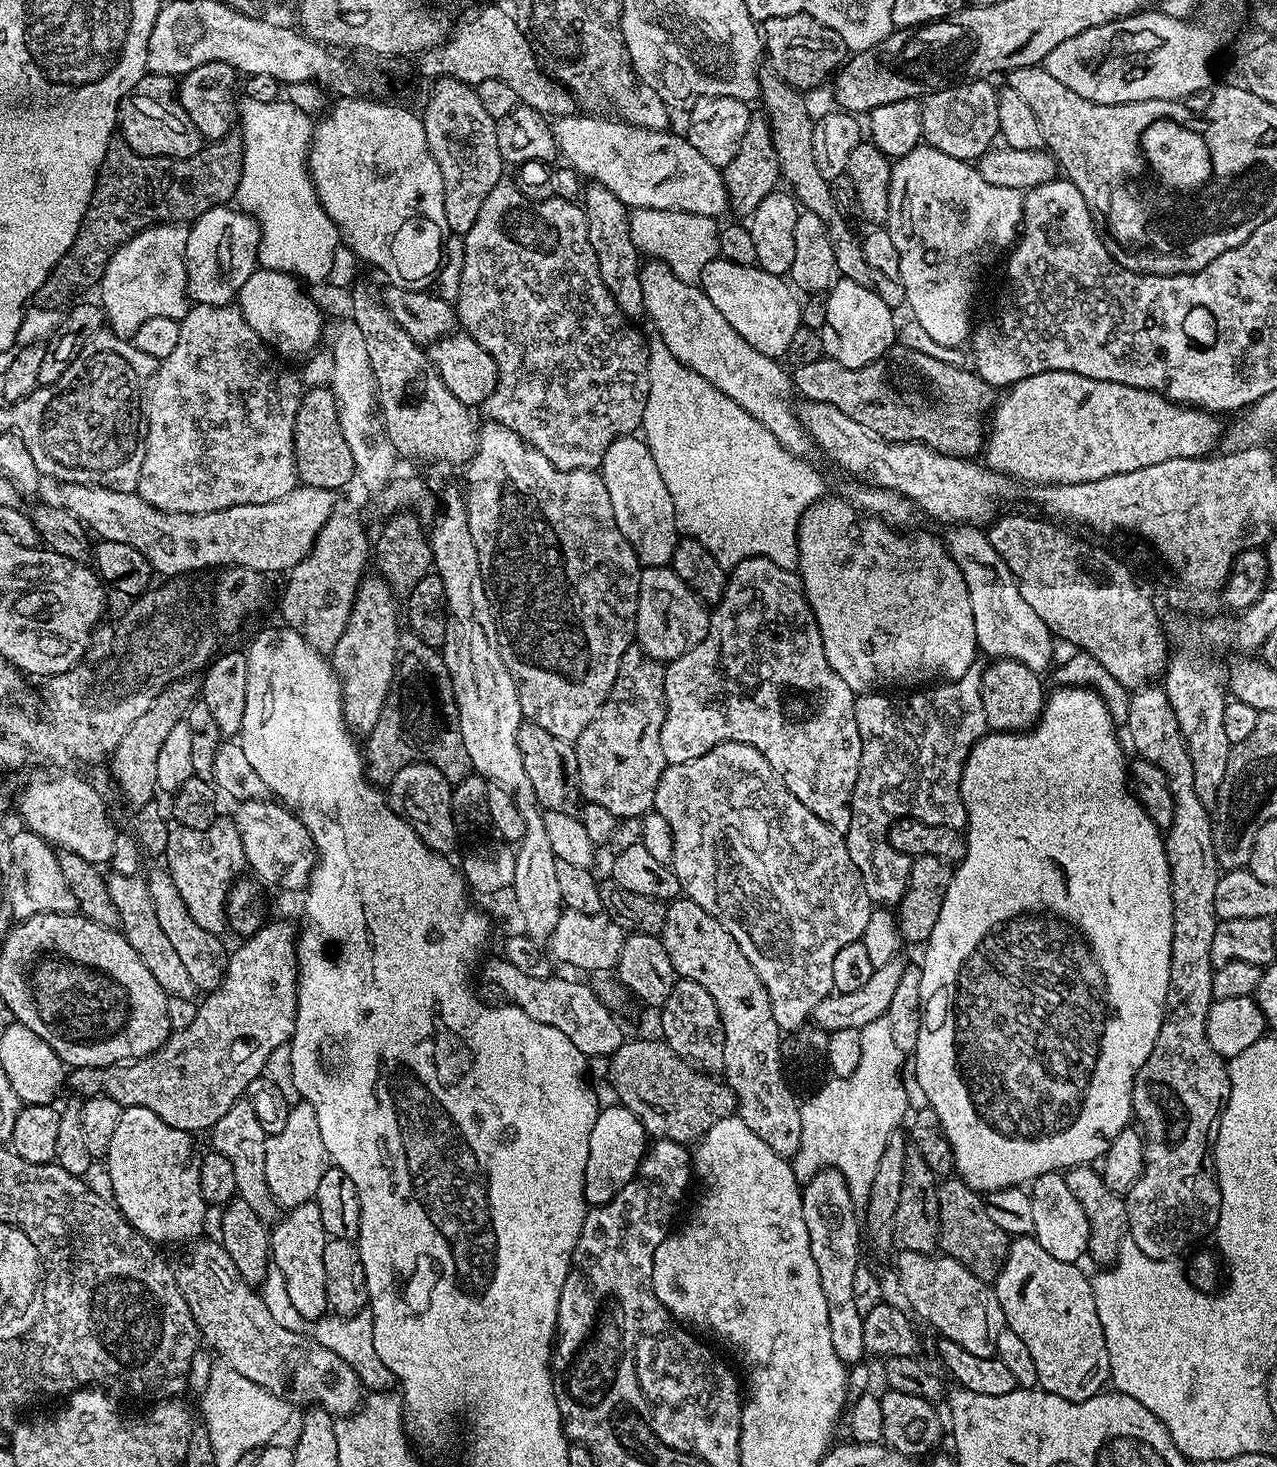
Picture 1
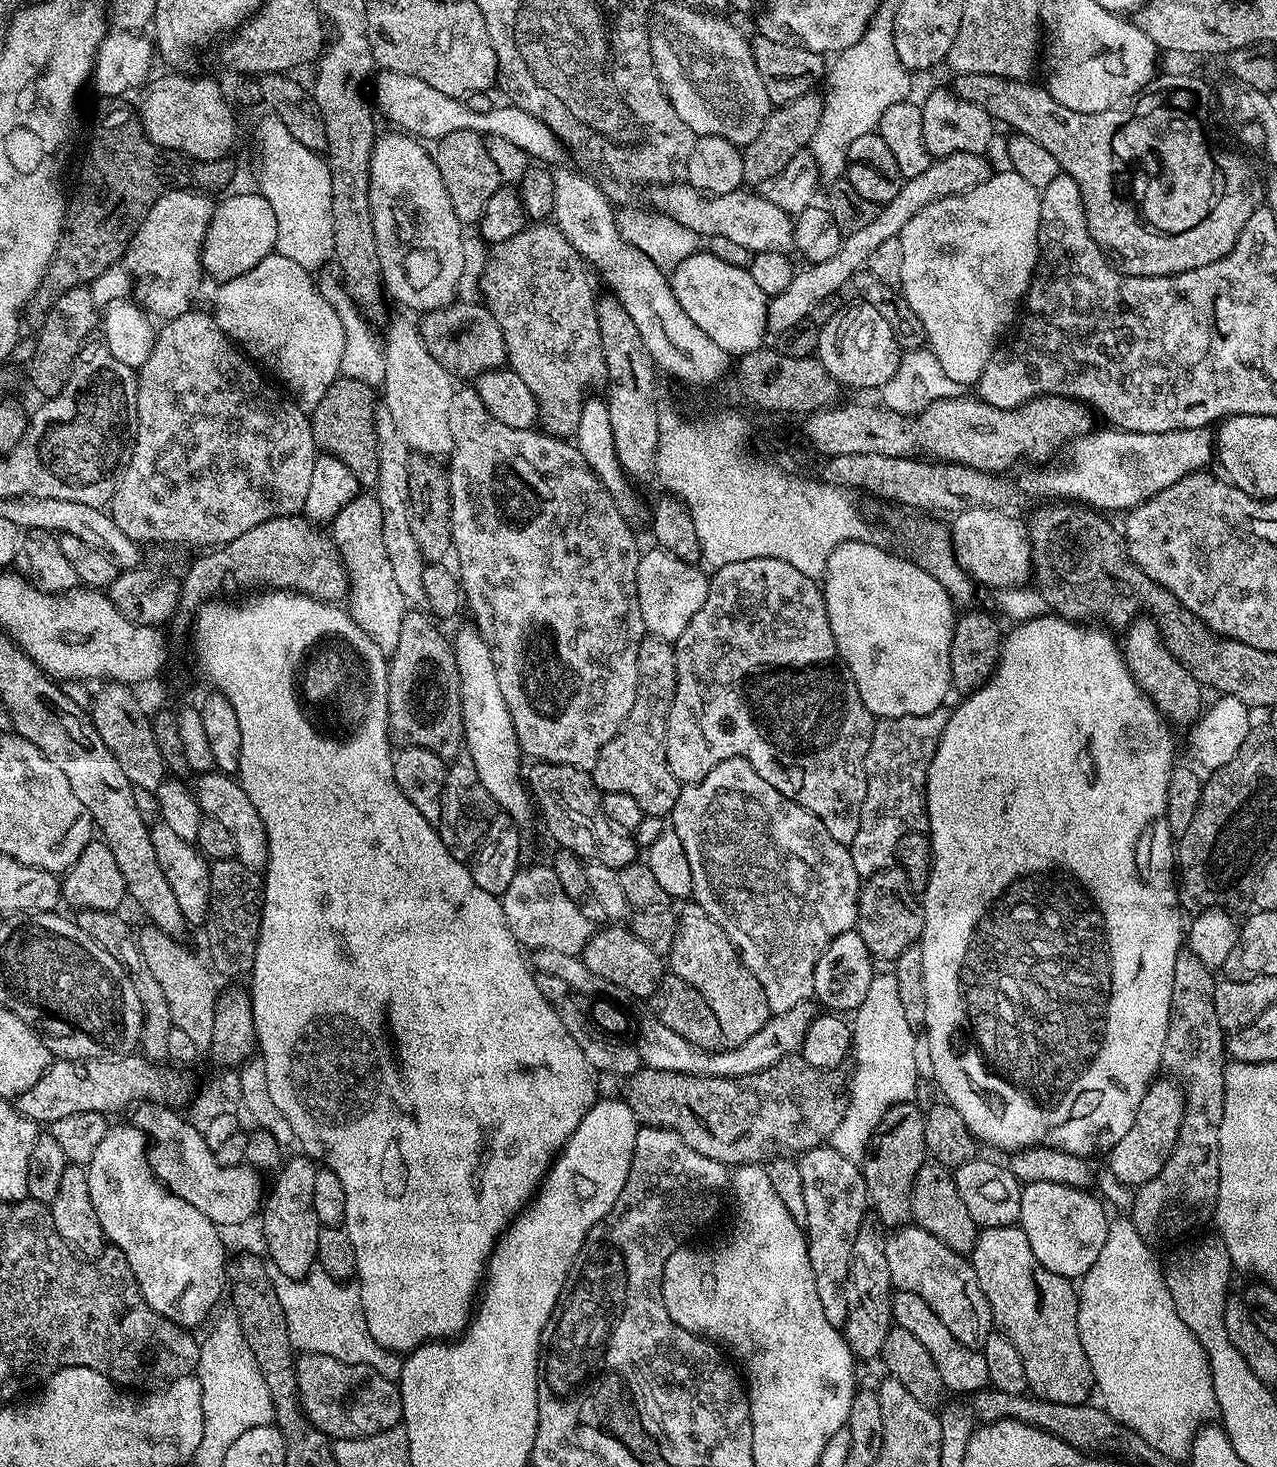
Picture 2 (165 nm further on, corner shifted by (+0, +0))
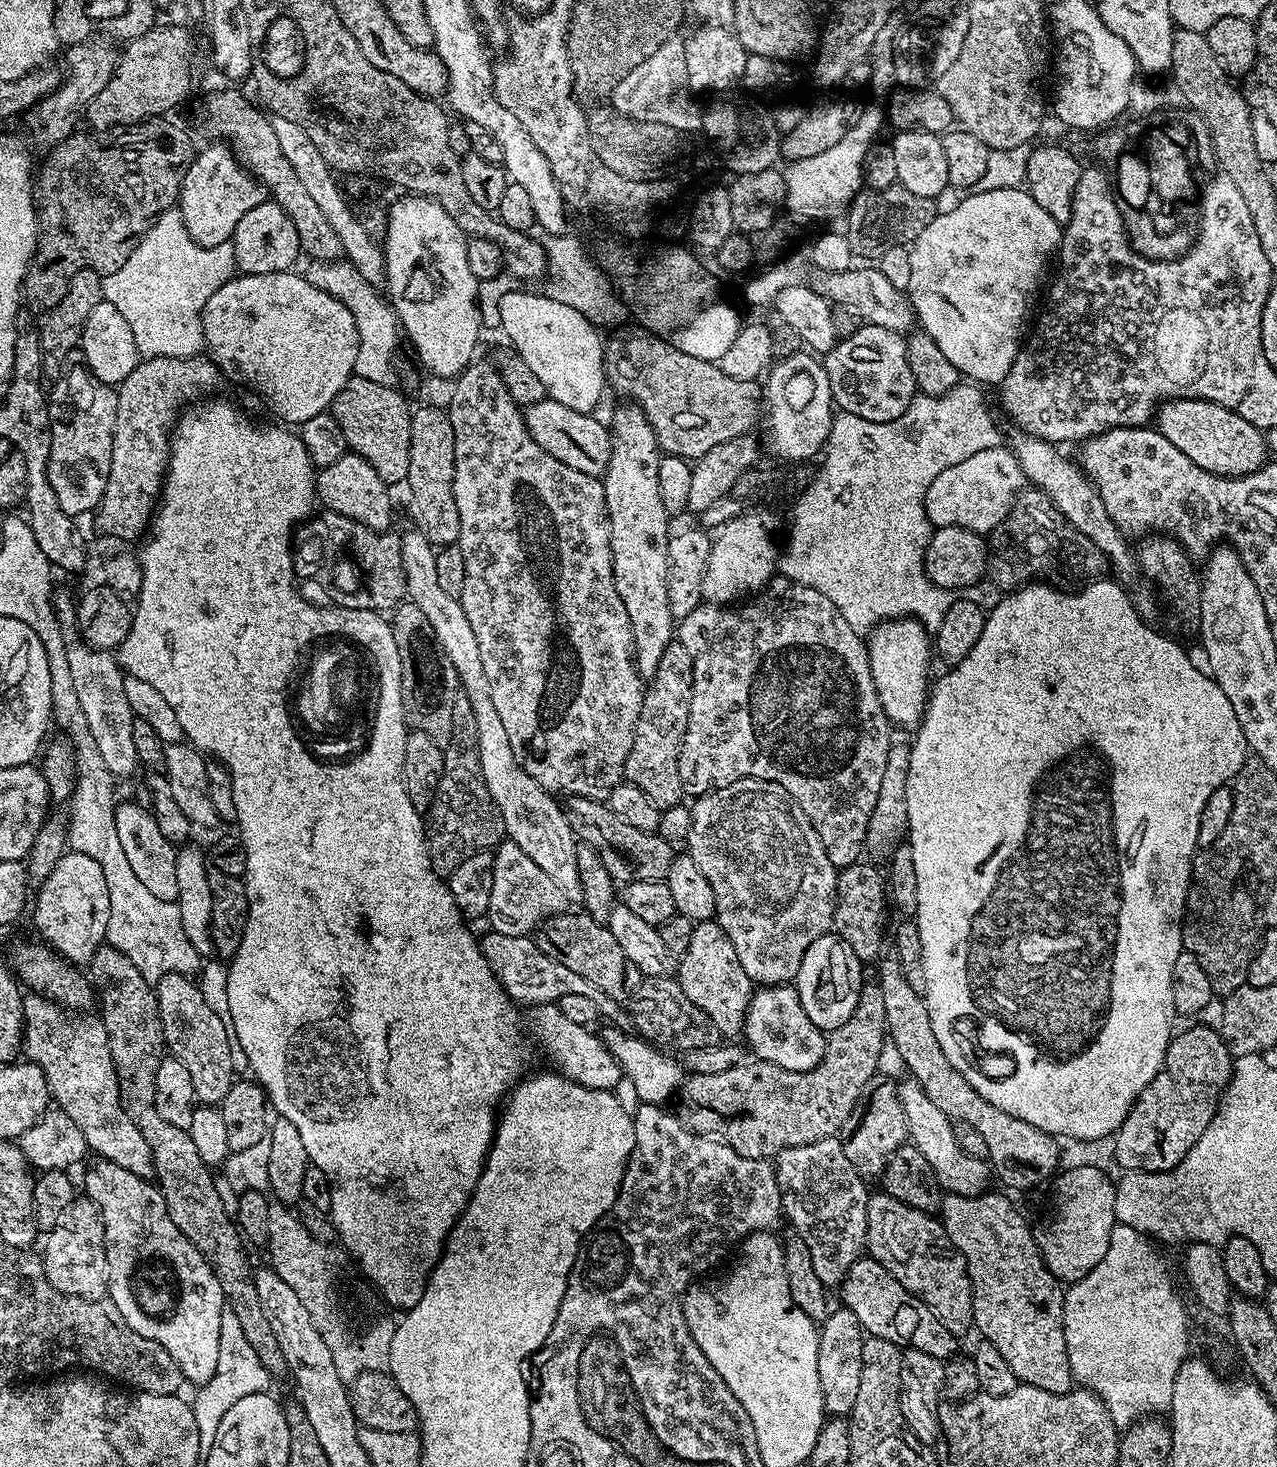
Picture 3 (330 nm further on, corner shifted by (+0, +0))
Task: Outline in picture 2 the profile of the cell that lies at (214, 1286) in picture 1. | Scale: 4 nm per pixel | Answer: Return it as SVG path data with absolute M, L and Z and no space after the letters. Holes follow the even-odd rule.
M306 1352L295 1357L294 1367L306 1418L333 1441L361 1440L397 1427L404 1419L397 1381L382 1378L370 1366L338 1362L330 1354Z

